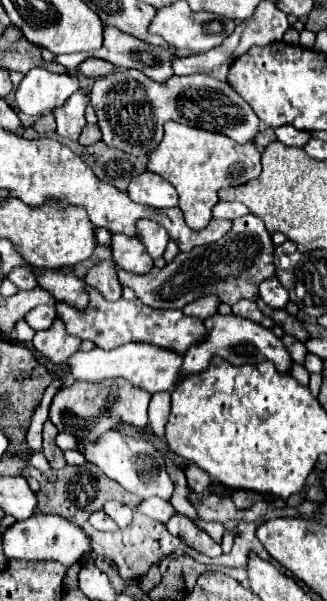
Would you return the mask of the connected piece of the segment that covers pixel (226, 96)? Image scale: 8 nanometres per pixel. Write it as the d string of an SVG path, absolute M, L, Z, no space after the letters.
M139 70L113 72L95 80L91 88L91 106L99 118L103 142L135 156L149 154L161 142L163 124L167 120L221 132L239 144L253 140L259 132L259 118L251 112L251 106L227 82L203 74L173 76L169 82L159 84Z

